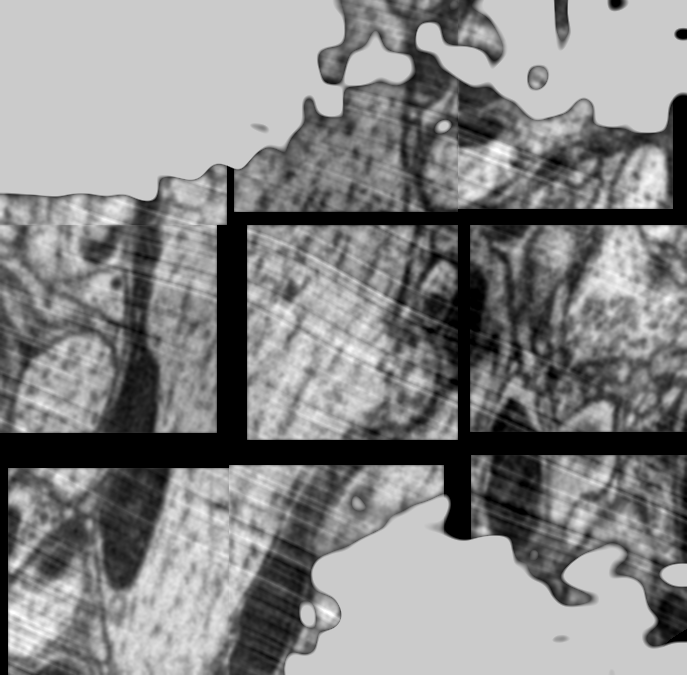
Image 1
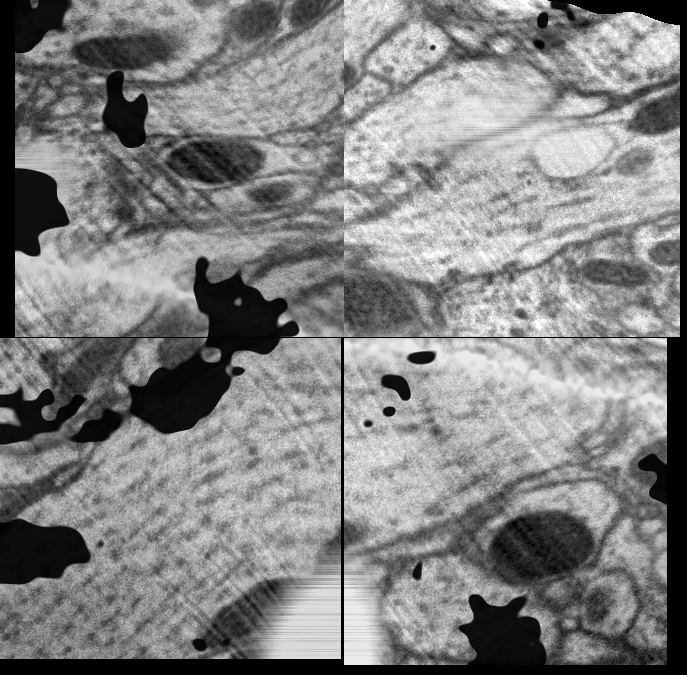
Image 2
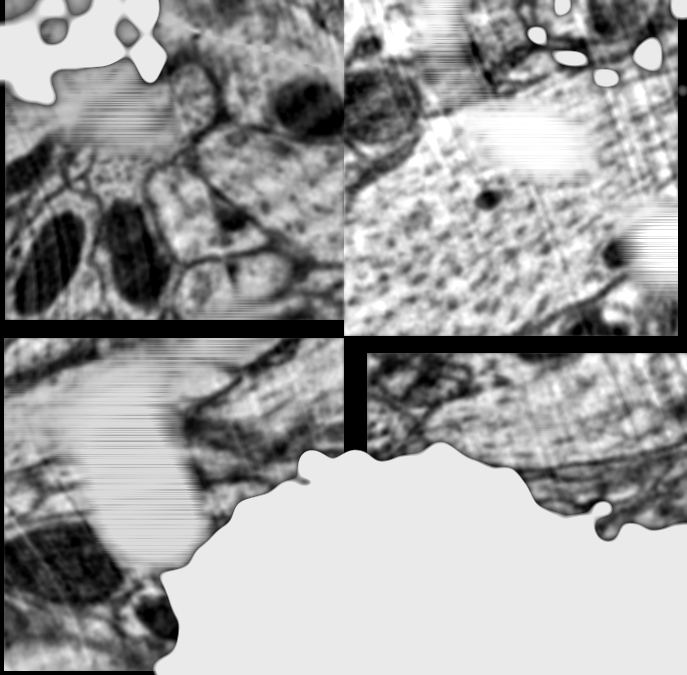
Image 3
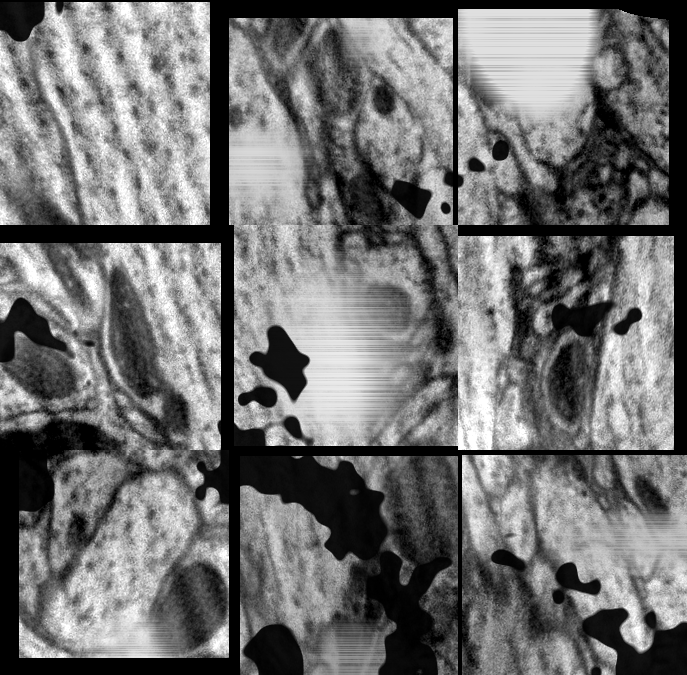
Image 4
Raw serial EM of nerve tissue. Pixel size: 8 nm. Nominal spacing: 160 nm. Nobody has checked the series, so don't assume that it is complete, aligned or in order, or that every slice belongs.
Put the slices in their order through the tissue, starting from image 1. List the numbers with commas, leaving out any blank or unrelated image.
1, 2, 4, 3

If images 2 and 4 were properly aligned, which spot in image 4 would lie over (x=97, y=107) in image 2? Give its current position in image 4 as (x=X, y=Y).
(x=656, y=247)

